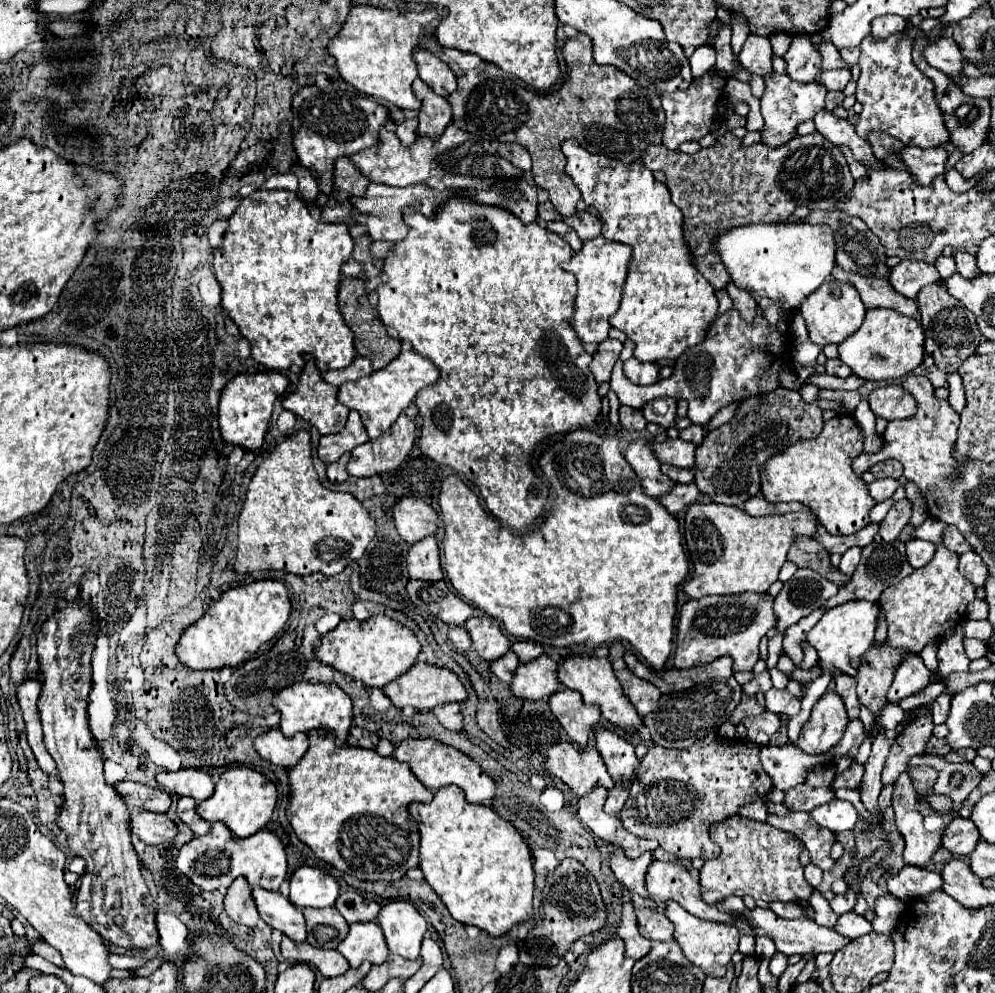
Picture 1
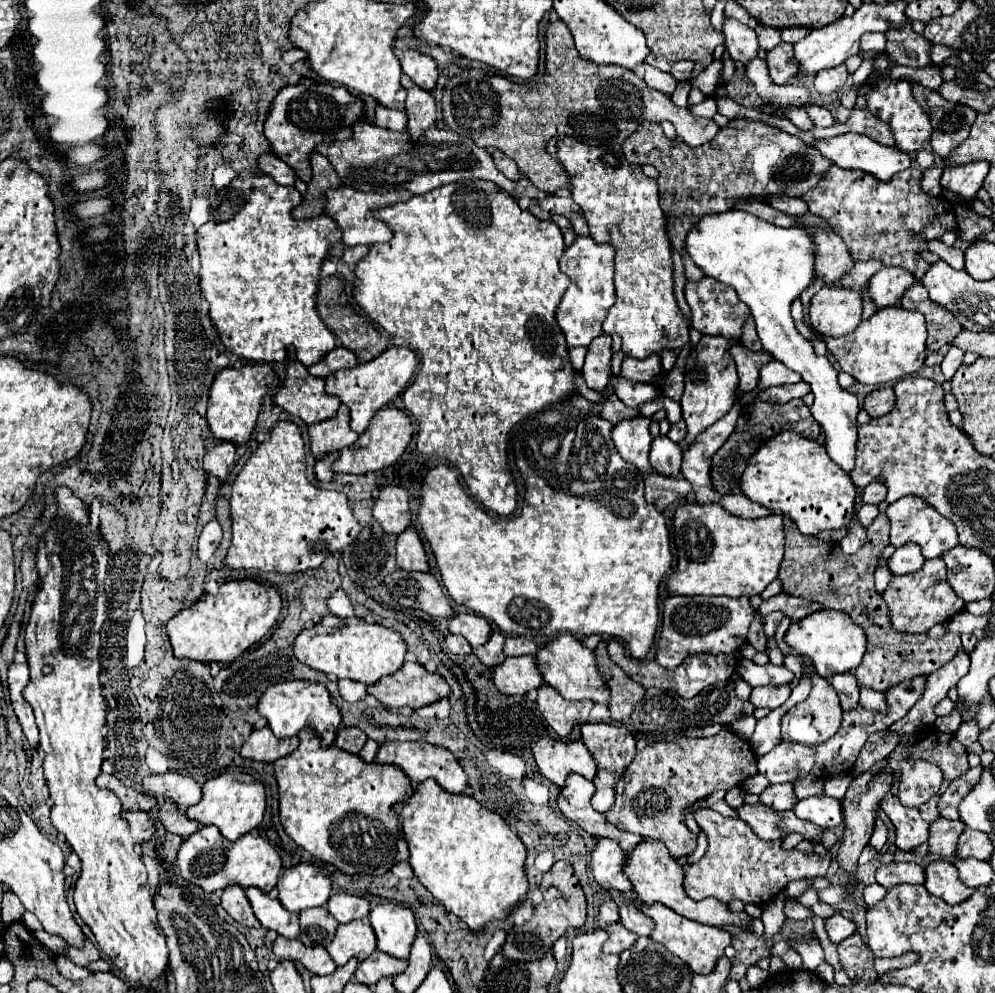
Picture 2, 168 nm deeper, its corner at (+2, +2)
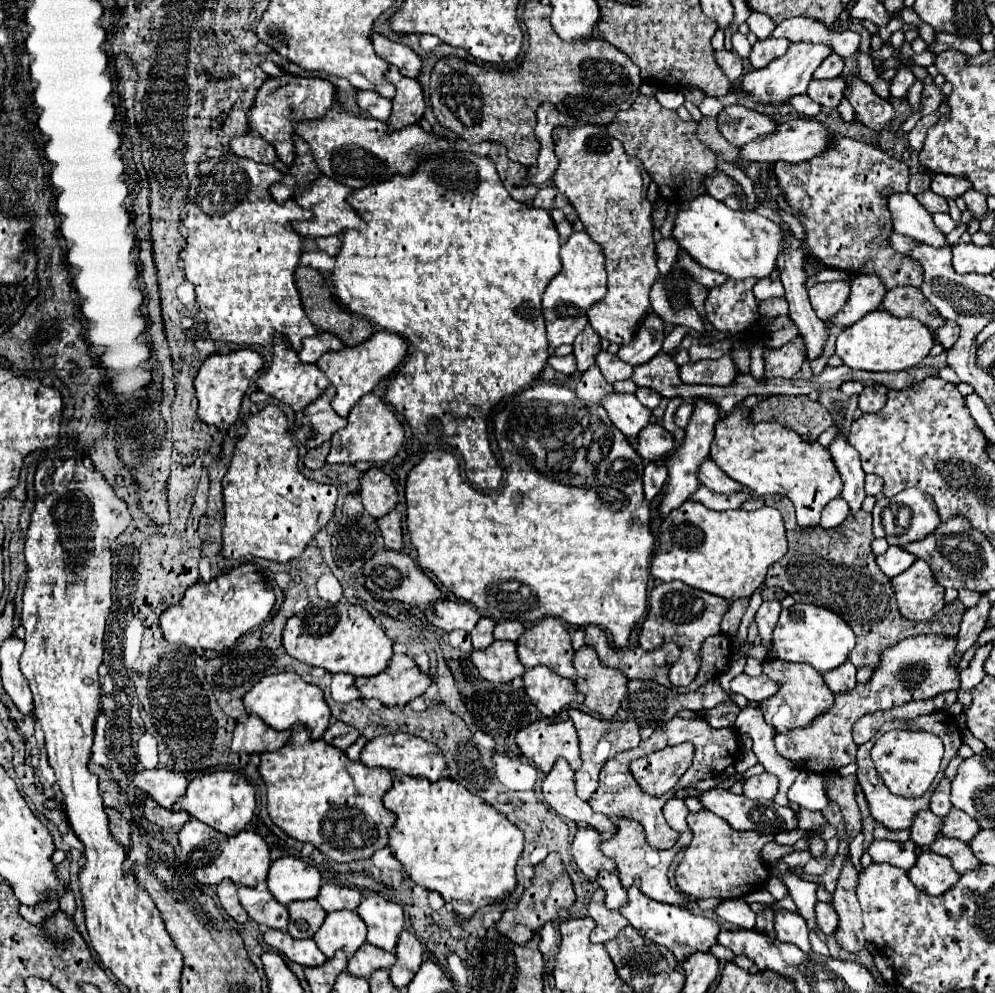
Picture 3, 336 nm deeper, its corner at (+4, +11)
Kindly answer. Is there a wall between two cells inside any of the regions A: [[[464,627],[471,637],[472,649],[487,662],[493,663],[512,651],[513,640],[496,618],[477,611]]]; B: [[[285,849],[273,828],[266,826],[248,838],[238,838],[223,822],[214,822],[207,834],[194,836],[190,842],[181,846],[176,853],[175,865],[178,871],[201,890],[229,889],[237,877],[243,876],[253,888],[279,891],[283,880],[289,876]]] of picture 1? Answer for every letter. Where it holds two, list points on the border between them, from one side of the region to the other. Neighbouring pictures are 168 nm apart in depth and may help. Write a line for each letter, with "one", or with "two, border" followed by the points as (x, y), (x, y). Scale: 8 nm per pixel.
A: one
B: one

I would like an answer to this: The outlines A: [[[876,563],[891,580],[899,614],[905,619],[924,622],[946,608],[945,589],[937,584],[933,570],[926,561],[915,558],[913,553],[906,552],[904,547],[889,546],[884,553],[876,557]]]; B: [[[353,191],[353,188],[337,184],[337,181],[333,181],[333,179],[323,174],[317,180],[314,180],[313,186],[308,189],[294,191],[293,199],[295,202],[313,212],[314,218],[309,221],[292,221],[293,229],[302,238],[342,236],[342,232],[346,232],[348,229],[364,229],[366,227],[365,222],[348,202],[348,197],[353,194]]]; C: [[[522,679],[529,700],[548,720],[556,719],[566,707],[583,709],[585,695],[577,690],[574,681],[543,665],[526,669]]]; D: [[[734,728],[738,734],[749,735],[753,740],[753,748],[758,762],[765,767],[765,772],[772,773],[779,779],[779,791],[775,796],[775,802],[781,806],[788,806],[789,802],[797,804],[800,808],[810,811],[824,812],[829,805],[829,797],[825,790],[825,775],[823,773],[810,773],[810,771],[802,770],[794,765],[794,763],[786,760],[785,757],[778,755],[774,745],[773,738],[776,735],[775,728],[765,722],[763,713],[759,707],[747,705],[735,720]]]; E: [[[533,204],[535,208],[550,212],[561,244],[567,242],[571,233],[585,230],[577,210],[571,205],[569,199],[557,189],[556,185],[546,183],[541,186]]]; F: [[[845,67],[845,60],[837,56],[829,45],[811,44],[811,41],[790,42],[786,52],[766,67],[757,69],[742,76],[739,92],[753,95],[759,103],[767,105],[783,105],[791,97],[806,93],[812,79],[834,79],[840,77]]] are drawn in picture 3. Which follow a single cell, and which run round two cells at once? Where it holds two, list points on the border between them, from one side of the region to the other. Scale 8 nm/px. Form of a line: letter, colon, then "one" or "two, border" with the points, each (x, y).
A: two, border (916, 558), (908, 567), (889, 579)
B: one
C: one
D: two, border (801, 769), (786, 792), (789, 801)
E: two, border (549, 211), (553, 208), (558, 208), (569, 221), (573, 232)
F: two, border (834, 52), (816, 67), (811, 75), (813, 78)

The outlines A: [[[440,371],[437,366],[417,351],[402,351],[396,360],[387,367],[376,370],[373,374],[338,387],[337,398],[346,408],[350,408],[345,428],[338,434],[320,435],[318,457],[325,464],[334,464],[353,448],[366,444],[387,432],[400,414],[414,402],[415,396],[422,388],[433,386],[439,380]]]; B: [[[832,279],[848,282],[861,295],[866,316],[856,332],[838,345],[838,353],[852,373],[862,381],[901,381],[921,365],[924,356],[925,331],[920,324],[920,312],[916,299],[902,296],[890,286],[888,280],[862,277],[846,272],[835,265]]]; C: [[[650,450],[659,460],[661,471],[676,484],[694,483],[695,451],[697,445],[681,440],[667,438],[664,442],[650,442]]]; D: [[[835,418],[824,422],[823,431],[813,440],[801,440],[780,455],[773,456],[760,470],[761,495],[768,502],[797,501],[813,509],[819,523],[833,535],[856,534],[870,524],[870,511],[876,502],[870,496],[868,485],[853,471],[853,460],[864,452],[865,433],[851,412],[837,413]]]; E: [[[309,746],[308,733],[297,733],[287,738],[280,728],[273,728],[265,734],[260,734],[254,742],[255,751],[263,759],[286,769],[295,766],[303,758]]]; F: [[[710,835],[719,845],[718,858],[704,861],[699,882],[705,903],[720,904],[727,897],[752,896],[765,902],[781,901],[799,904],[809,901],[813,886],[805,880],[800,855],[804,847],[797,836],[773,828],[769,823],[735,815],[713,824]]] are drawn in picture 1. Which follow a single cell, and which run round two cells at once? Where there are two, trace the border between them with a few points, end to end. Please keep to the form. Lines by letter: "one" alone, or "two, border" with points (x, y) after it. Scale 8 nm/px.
A: two, border (350, 410), (353, 409), (360, 416), (364, 430), (370, 438)
B: two, border (866, 309), (870, 307), (887, 307), (919, 321)
C: two, border (662, 465), (669, 463), (678, 467), (693, 469)
D: one
E: one
F: one

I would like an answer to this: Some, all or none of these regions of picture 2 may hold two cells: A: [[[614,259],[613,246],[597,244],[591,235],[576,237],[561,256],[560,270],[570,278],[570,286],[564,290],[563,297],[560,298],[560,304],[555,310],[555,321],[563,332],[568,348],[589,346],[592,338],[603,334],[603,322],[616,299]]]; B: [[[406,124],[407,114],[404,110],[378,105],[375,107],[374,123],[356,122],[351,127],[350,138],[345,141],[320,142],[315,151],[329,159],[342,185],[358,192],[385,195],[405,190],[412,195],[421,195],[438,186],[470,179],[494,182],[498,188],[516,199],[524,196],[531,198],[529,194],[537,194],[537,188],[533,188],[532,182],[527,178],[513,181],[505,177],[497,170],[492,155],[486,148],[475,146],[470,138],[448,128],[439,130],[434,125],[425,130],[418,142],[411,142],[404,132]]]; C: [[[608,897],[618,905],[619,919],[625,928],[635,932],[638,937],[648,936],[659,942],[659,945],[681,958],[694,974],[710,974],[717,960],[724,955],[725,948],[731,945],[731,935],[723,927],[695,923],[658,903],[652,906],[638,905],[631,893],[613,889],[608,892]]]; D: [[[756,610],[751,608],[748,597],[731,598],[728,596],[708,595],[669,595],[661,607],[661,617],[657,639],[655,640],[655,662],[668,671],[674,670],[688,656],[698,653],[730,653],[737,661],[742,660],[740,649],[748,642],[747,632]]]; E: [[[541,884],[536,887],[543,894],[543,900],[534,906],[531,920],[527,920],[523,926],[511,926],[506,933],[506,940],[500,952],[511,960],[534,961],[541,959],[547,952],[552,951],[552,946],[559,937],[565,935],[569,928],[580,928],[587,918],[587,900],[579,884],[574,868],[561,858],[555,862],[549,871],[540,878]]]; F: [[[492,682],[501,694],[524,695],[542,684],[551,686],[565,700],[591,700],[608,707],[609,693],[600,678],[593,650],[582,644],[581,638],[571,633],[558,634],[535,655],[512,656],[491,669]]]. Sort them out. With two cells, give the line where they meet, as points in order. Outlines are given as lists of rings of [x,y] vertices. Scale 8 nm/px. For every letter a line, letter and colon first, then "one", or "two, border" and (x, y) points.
A: one
B: two, border (374, 123), (381, 127), (403, 132)
C: two, border (640, 905), (639, 908), (651, 919), (650, 936)
D: one
E: one
F: two, border (534, 655), (534, 664), (543, 683)

